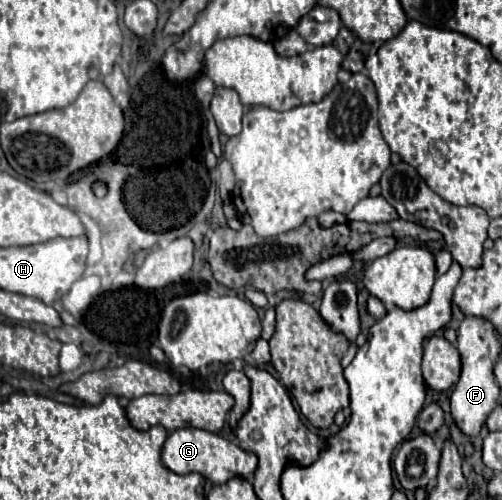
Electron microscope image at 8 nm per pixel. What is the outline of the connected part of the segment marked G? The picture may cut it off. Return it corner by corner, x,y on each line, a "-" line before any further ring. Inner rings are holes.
197,428
173,430
163,444
161,460
175,474
197,472
197,474
205,476
207,480
211,480
213,484
223,484
233,476
241,476
241,478
251,480
253,472
257,470
257,456
255,454
241,450
237,444
221,438
219,434
213,434
207,430
197,430

